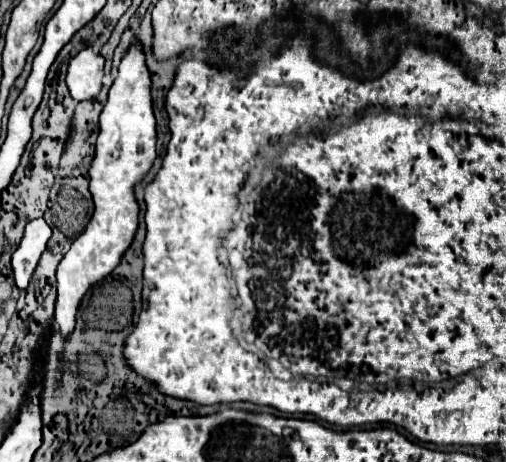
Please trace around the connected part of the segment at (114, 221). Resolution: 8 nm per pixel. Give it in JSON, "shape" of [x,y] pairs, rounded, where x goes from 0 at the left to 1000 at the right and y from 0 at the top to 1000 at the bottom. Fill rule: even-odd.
{"shape":[[[263,84],[239,128],[231,171],[215,193],[211,223],[196,253],[196,297],[188,310],[188,340],[176,361],[176,413],[188,457],[168,500],[140,526],[140,539],[113,578],[117,634],[109,656],[109,699],[125,725],[140,725],[148,712],[148,682],[172,626],[235,574],[239,552],[267,513],[275,444],[263,426],[263,400],[275,396],[298,366],[298,353],[310,340],[306,305],[310,288],[298,232],[298,162],[279,93]]]}

